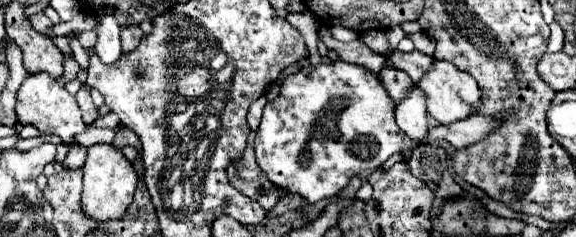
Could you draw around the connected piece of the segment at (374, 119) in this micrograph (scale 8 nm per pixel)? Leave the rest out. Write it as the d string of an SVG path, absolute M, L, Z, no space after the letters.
M337 60L333 64L319 64L317 68L303 68L301 72L283 80L279 96L273 102L267 102L263 110L255 136L257 166L269 178L269 182L285 194L299 194L309 204L331 198L339 194L353 176L381 168L389 156L403 148L417 146L395 124L391 106L393 100L377 76L361 66Z

